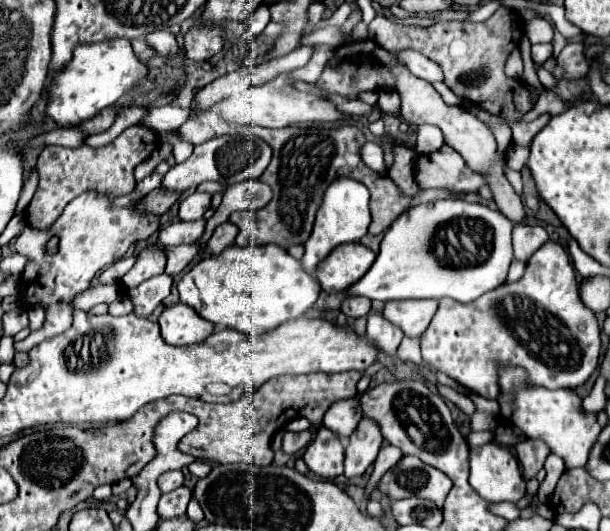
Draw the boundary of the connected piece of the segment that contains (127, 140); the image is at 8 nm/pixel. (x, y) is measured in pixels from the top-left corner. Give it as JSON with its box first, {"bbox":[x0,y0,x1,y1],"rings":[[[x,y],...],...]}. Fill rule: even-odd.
{"bbox":[27,107,161,229],"rings":[[[109,107],[103,113],[99,113],[99,117],[93,117],[91,121],[83,121],[77,127],[55,129],[55,131],[43,133],[31,141],[31,145],[47,145],[47,147],[41,151],[41,155],[37,159],[39,187],[27,209],[29,225],[33,225],[37,229],[51,227],[51,223],[61,215],[65,205],[85,191],[95,189],[99,193],[125,195],[135,189],[133,169],[139,163],[143,163],[145,159],[149,159],[153,151],[159,149],[161,141],[159,141],[157,131],[153,131],[145,125],[133,125],[133,127],[125,129],[113,143],[109,143],[105,147],[95,149],[95,147],[87,147],[85,143],[81,145],[81,141],[87,133],[93,135],[93,133],[99,133],[99,131],[105,131],[107,127],[111,127],[115,121],[115,115],[117,115],[117,111],[113,107]],[[59,145],[65,145],[65,147],[59,147]],[[75,145],[79,145],[79,147],[75,147]],[[67,147],[73,147],[73,149],[67,149]]]}

